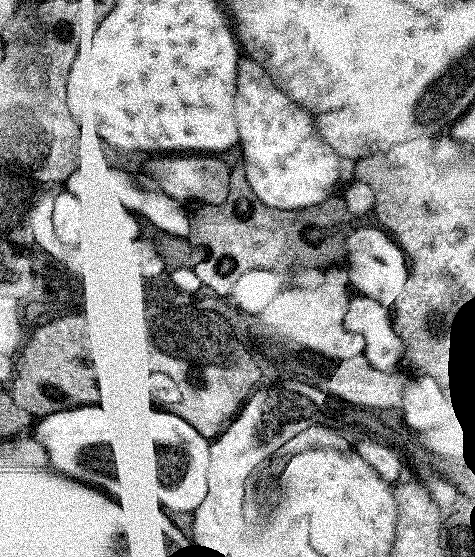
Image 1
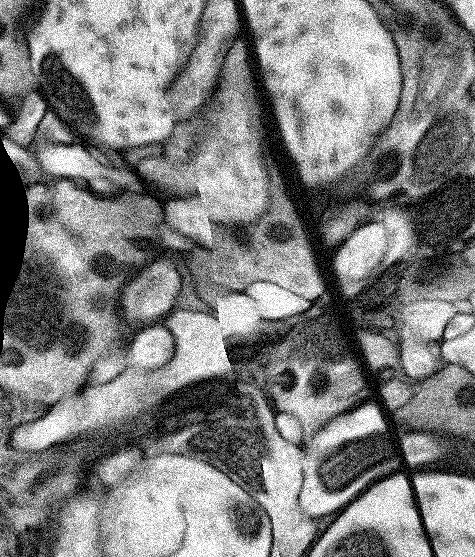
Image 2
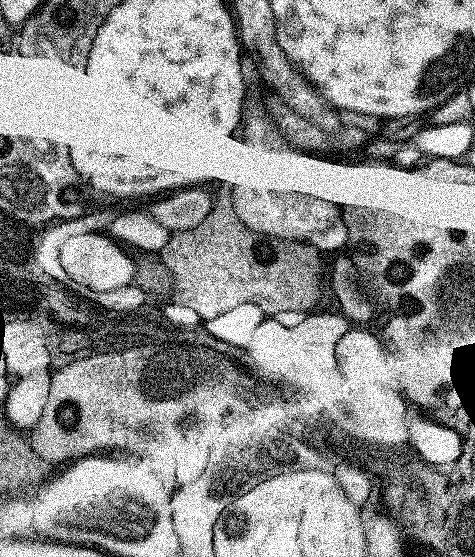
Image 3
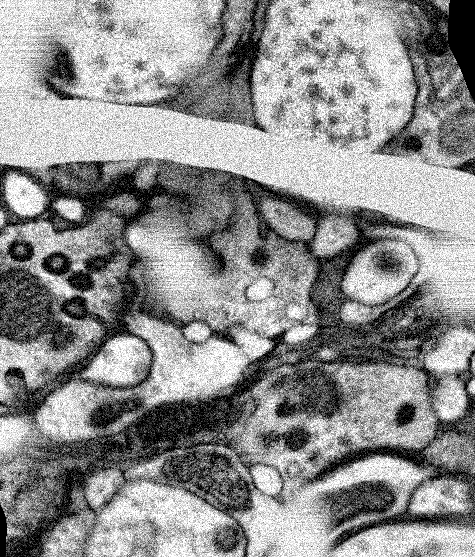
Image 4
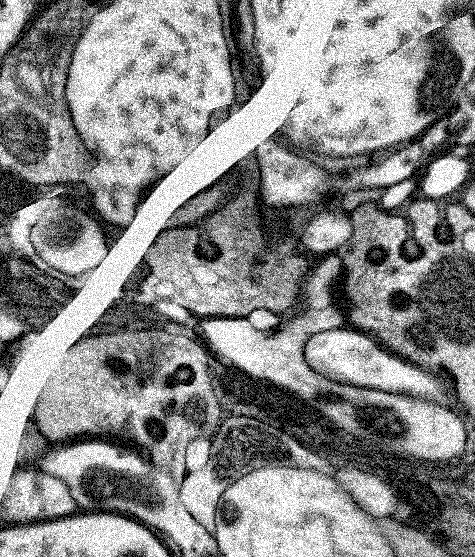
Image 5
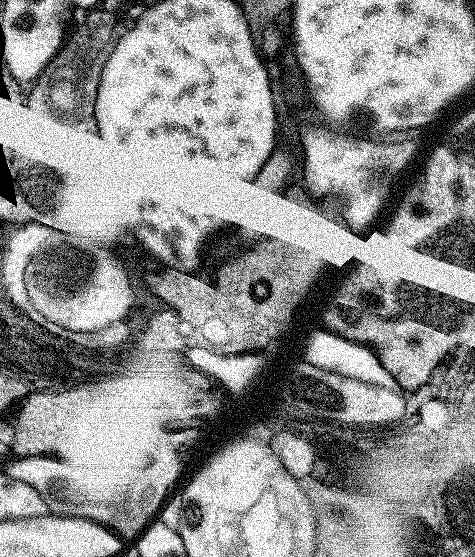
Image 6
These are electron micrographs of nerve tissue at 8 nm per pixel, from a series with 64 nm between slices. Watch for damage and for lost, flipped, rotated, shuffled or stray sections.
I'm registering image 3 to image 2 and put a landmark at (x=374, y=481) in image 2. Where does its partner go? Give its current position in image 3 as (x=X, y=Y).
(x=91, y=546)

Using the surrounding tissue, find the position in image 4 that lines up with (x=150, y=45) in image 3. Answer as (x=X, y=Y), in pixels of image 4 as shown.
(x=352, y=44)

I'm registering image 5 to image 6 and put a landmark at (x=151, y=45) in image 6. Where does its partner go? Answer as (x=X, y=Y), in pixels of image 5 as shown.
(x=129, y=16)

